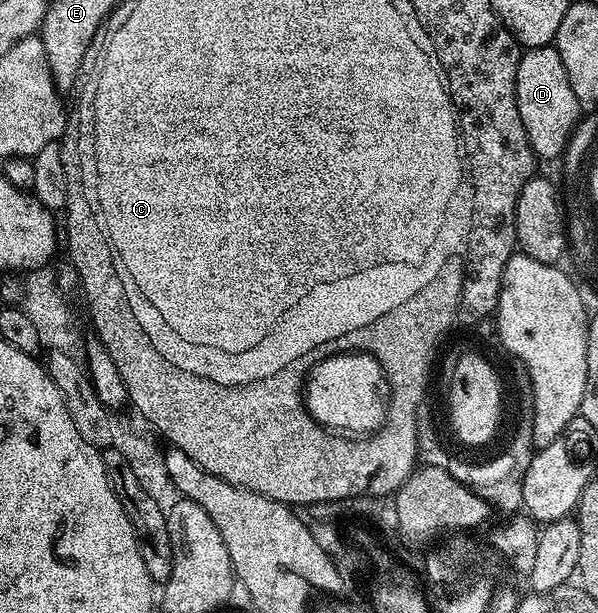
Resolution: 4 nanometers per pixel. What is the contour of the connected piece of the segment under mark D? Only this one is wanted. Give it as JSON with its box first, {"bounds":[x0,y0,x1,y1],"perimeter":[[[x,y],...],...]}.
{"bounds":[517,44,581,162],"perimeter":[[[554,44],[542,45],[536,49],[528,49],[520,56],[517,67],[517,111],[521,115],[521,123],[525,127],[525,135],[533,147],[536,158],[540,162],[557,162],[564,156],[567,141],[581,118],[581,103],[577,95],[573,95],[573,87],[569,87],[569,75],[565,75],[565,63],[561,63],[561,55],[555,50]]]}

